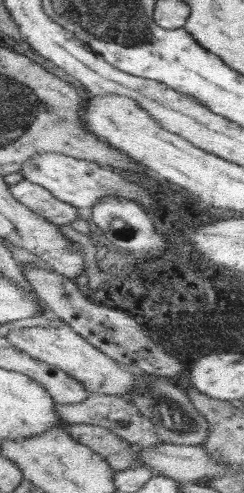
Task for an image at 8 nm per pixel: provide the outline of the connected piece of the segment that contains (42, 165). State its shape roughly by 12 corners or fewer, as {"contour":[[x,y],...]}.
{"contour":[[36,152],[24,180],[76,209],[108,195],[146,208],[152,197],[124,174],[85,159]]}

